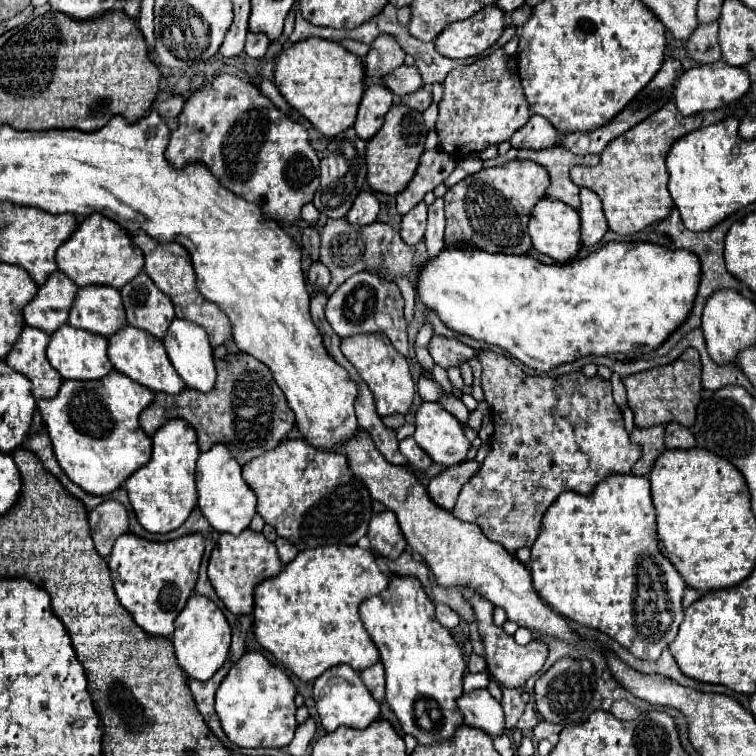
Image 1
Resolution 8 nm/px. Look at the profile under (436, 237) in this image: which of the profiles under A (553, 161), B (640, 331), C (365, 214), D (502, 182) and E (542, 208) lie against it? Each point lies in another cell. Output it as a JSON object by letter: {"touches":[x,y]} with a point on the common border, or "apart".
{"A":"apart","B":{"touches":[437,254]},"C":"apart","D":{"touches":[444,221]},"E":"apart"}

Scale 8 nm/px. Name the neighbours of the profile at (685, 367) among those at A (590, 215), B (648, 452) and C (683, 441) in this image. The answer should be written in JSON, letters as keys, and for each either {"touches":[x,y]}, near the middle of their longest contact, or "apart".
{"A":"apart","B":{"touches":[649,426]},"C":{"touches":[678,423]}}

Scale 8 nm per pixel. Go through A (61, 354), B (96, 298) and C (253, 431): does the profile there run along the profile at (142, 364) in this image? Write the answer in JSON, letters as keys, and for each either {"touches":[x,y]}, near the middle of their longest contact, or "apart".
{"A":{"touches":[107,354]},"B":{"touches":[117,330]},"C":{"touches":[169,393]}}

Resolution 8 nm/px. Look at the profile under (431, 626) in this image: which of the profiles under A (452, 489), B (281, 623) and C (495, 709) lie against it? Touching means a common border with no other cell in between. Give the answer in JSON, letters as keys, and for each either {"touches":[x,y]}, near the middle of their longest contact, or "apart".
{"A":"apart","B":{"touches":[363,622]},"C":{"touches":[457,707]}}

